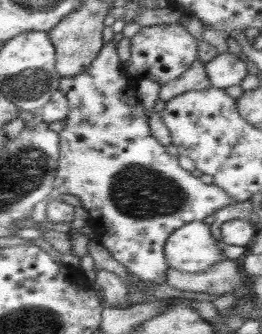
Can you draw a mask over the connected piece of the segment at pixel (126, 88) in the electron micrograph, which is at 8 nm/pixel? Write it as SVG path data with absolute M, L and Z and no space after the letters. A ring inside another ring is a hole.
M117 40L105 42L84 73L76 77L60 76L58 80L57 89L68 98L68 117L64 129L59 131L60 159L54 189L58 194L68 193L80 198L81 206L89 213L87 223L115 261L138 280L160 286L167 284L169 266L163 252L168 237L181 225L203 221L233 199L216 184L203 183L191 171L183 169L178 158L168 154L164 145L152 137L148 123L151 113L146 112L136 95L137 80L128 77L123 69L116 49Z

